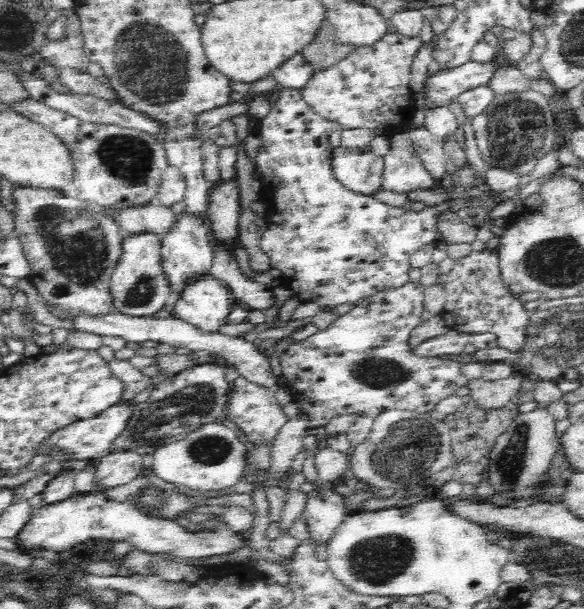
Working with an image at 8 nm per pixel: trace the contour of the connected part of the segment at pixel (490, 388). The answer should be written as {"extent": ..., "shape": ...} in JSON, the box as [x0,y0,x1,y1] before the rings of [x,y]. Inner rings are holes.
{"extent":[469,371,525,410],"shape":[[[516,371],[509,377],[494,382],[482,379],[469,382],[471,400],[490,410],[505,407],[505,404],[511,402],[511,399],[521,391],[521,382],[525,377],[525,374]]]}

